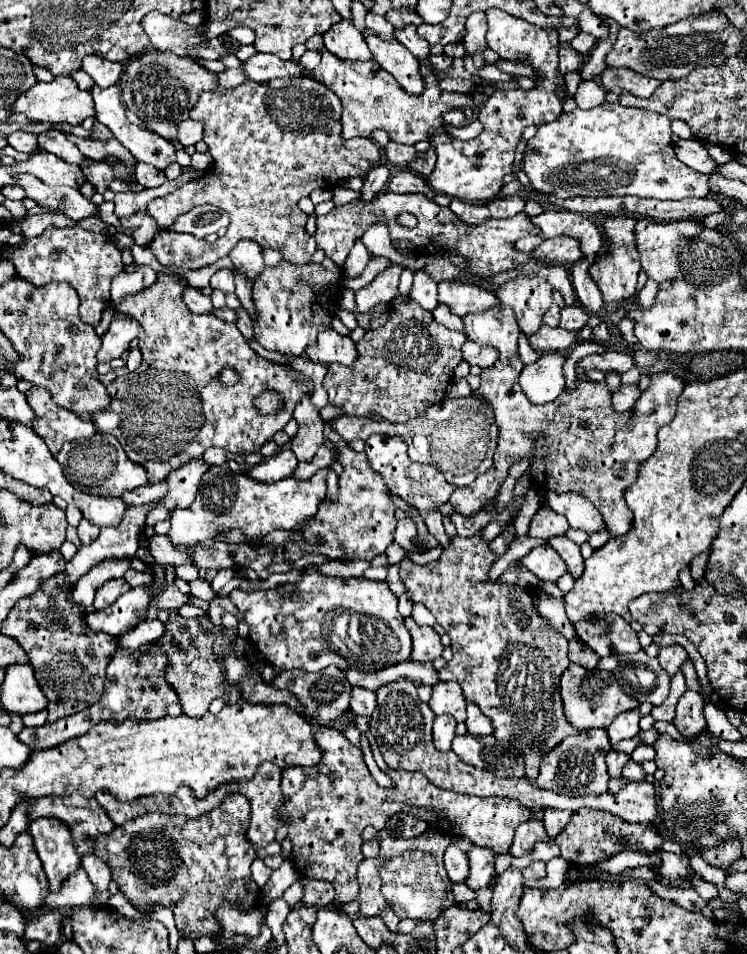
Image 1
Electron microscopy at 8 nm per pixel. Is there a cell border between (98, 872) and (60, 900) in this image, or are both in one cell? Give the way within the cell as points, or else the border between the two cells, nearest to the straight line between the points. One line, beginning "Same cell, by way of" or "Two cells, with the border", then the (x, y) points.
Two cells, with the border (81, 866), (86, 871), (86, 874), (89, 876), (90, 882), (94, 885), (95, 893), (102, 894), (105, 891), (108, 891)

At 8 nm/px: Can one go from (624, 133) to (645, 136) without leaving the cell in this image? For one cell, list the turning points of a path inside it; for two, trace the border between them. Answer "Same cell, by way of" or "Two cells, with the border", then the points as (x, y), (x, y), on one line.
Same cell, by way of (635, 136)

